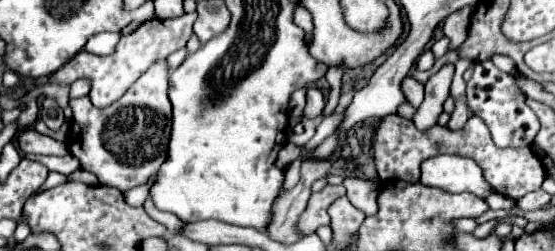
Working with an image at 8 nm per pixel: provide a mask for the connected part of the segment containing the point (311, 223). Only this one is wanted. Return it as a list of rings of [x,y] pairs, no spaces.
[[[327,185],[325,189],[317,191],[311,195],[307,209],[301,213],[299,221],[297,221],[297,229],[301,235],[311,235],[315,233],[317,227],[321,225],[329,225],[329,215],[327,209],[329,205],[345,195],[345,187],[343,185]]]

